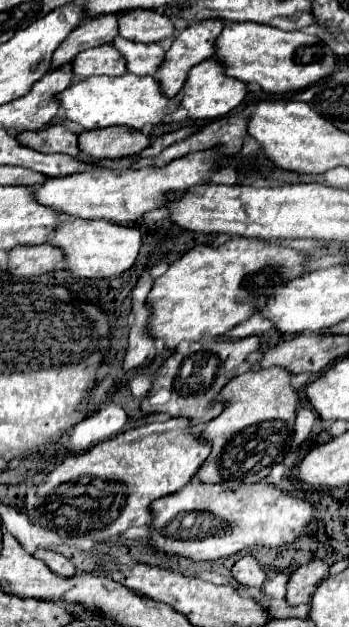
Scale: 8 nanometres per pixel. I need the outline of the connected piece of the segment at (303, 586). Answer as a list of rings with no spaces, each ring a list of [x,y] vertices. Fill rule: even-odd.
[[[312,559],[310,563],[298,567],[288,581],[288,593],[286,593],[288,605],[310,603],[312,593],[316,591],[320,581],[324,581],[328,575],[330,575],[330,561]]]

